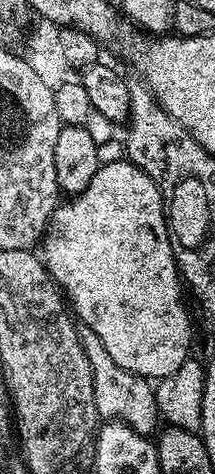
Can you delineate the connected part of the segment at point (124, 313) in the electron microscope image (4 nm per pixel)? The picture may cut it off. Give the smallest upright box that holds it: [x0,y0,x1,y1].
[40,157,191,381]

